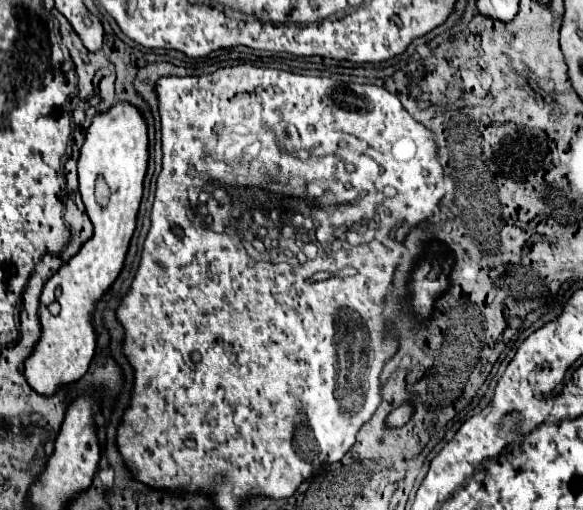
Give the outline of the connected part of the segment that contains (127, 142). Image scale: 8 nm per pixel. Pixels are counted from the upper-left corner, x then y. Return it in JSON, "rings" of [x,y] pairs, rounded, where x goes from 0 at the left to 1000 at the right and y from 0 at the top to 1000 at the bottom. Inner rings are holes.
{"rings":[[[197,202],[190,218],[166,225],[156,249],[149,253],[149,269],[136,308],[136,371],[163,457],[139,484],[139,492],[77,555],[70,571],[70,661],[57,692],[43,704],[39,727],[50,759],[67,775],[87,778],[105,759],[136,747],[153,724],[153,712],[163,692],[163,649],[153,633],[153,622],[166,586],[201,547],[214,512],[221,469],[232,453],[232,425],[245,382],[245,351],[252,339],[256,312],[252,280],[252,241],[242,222],[221,202]],[[170,351],[177,351],[187,367],[184,406],[173,406],[166,398]],[[87,594],[101,598],[98,622],[84,614]]]}

